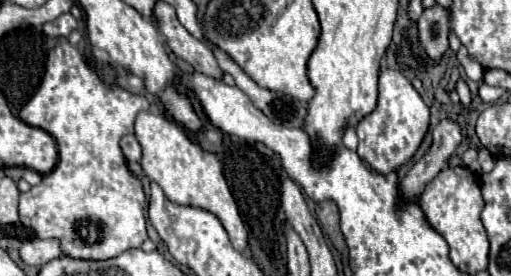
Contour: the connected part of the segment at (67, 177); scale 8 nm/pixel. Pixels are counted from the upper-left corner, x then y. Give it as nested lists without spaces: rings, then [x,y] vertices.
[[[64,36],[58,38],[58,44],[48,54],[48,64],[40,88],[36,94],[22,106],[20,120],[30,126],[46,130],[58,142],[58,166],[42,176],[38,186],[32,186],[28,192],[20,194],[20,222],[34,230],[38,238],[54,238],[60,242],[62,256],[76,260],[108,260],[118,256],[124,250],[140,248],[148,238],[144,204],[146,196],[140,180],[128,170],[126,158],[120,148],[120,140],[126,134],[134,132],[134,120],[140,112],[148,110],[150,102],[146,96],[132,94],[118,84],[106,86],[98,74],[86,64],[84,56],[74,48]]]

